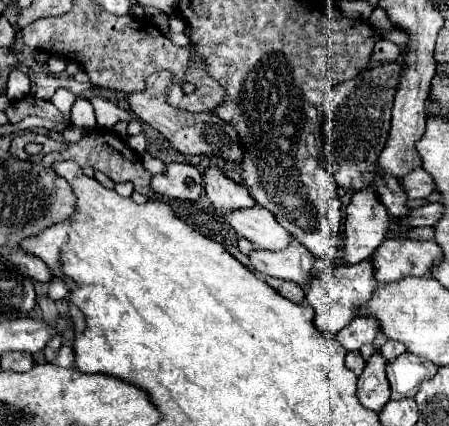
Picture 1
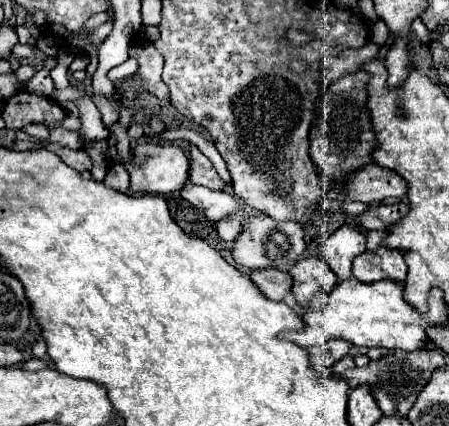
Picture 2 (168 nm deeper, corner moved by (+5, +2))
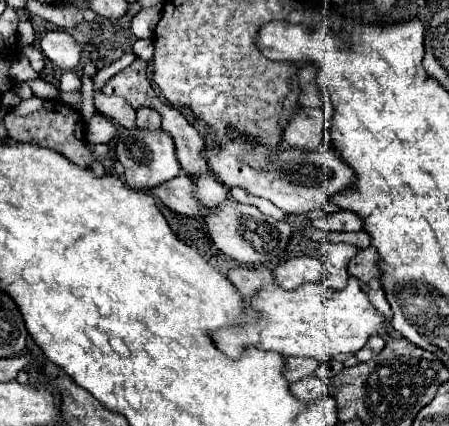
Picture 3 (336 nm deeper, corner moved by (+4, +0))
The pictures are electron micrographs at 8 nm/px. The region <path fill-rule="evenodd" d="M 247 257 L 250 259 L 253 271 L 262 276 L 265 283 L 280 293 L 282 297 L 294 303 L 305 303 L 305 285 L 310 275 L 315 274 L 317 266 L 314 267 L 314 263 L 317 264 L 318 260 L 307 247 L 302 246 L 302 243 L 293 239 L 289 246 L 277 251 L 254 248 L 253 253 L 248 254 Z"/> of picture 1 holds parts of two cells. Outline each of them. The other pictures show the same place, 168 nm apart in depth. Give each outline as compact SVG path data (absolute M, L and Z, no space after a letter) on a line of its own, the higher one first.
M293 239L285 249L277 251L254 248L248 254L251 266L260 276L270 276L276 279L292 281L305 288L310 275L315 274L317 258L307 247Z
M262 276L262 279L286 300L299 304L305 303L305 288L300 287L300 285L270 276Z

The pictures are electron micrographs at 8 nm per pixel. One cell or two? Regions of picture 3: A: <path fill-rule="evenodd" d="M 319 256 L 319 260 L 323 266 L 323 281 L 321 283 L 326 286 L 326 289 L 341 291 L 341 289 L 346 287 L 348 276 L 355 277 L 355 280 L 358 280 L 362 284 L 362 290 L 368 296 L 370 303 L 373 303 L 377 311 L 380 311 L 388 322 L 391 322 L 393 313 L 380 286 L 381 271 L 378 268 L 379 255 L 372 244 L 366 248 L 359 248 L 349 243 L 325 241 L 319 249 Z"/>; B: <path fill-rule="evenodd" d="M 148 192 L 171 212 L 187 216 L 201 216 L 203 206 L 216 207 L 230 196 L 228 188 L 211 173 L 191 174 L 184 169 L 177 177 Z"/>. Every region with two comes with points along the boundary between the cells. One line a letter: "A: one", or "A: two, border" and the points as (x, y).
A: two, border (359, 248), (346, 265), (349, 275)
B: two, border (181, 174), (191, 180), (194, 187), (192, 195), (202, 206)

